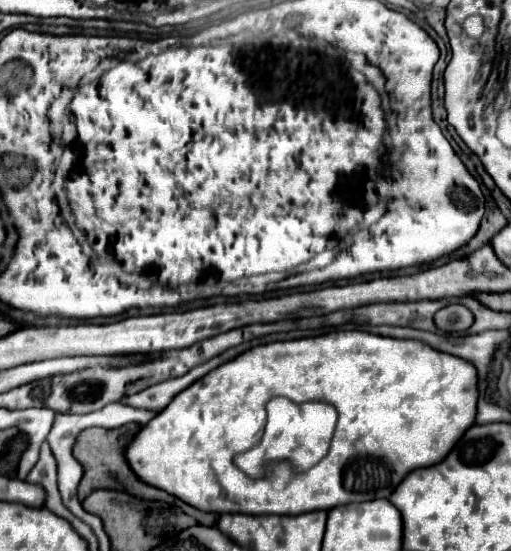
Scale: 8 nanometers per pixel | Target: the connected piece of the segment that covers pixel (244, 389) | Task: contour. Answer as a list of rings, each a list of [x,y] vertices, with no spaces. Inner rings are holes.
[[[341,330],[341,332],[321,334],[315,338],[301,338],[301,340],[271,342],[265,346],[255,346],[255,348],[239,354],[237,358],[221,364],[219,368],[211,370],[207,376],[197,380],[191,388],[185,388],[183,392],[179,392],[169,402],[167,408],[163,408],[151,422],[147,422],[139,430],[139,434],[125,448],[125,460],[127,460],[129,468],[135,472],[135,476],[141,478],[145,484],[159,488],[159,490],[165,490],[167,494],[181,498],[185,504],[189,504],[197,510],[203,510],[203,512],[251,514],[251,516],[263,516],[263,514],[297,516],[297,514],[305,514],[305,512],[313,512],[313,510],[331,510],[335,506],[351,504],[351,502],[367,502],[367,500],[377,500],[377,498],[389,498],[391,490],[395,490],[395,486],[411,470],[441,462],[447,456],[447,450],[451,450],[451,446],[455,446],[455,442],[463,436],[463,430],[467,430],[467,426],[473,426],[475,414],[477,414],[477,370],[469,362],[463,362],[461,358],[451,358],[451,354],[439,354],[437,350],[431,350],[431,346],[423,346],[421,342],[403,342],[403,340],[383,338],[383,336],[375,336],[375,334],[359,332],[359,330]],[[273,396],[285,396],[293,402],[317,400],[317,402],[335,404],[339,410],[339,422],[337,422],[335,438],[331,442],[331,450],[327,454],[327,458],[323,458],[323,462],[319,462],[311,470],[307,470],[307,474],[291,474],[291,470],[283,470],[283,466],[279,466],[279,470],[275,470],[275,478],[271,478],[271,482],[251,482],[251,478],[243,478],[243,474],[239,474],[239,470],[235,470],[233,456],[239,454],[239,450],[247,450],[255,442],[259,442],[259,434],[263,434],[263,426],[267,420],[265,404],[267,404],[267,398],[273,398]]]

